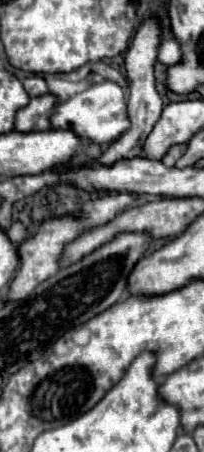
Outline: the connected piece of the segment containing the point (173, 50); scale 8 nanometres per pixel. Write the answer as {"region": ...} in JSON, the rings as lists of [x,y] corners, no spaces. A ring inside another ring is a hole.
{"region":[[[163,37],[159,51],[157,51],[157,61],[163,65],[173,65],[181,59],[181,51],[179,51],[179,43],[173,37]]]}

